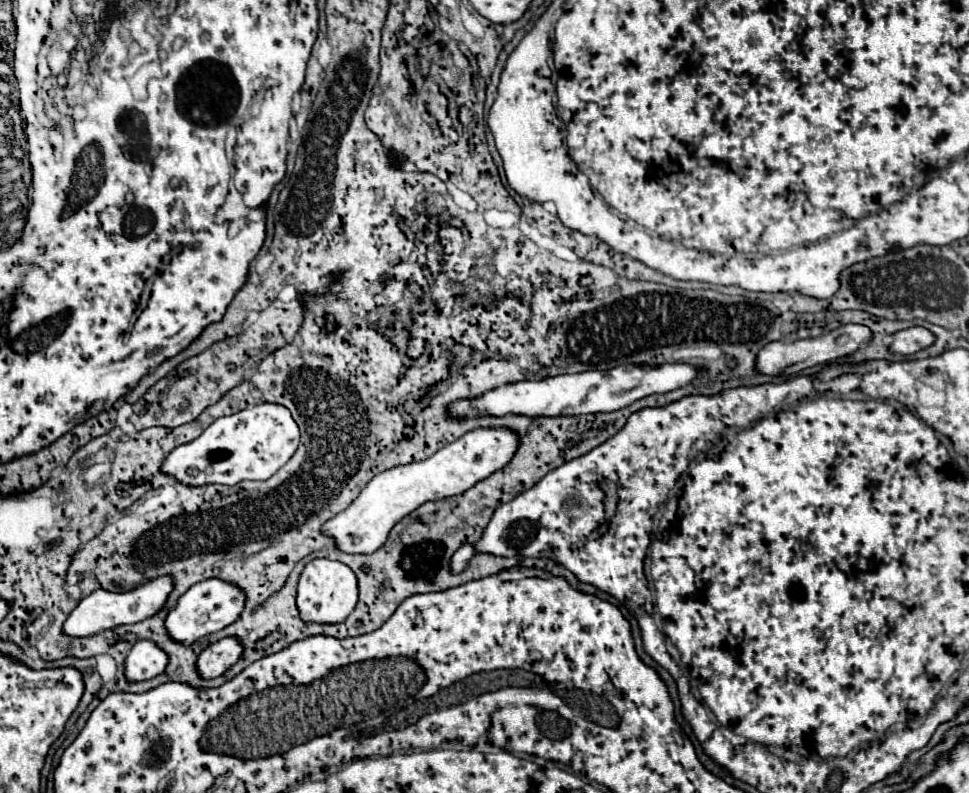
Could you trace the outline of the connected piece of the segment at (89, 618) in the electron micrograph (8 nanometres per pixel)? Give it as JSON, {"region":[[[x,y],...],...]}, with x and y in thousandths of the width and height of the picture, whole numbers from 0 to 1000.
{"region":[[[165,725],[159,730],[153,730],[147,738],[140,738],[138,743],[130,745],[130,748],[118,748],[118,745],[109,745],[109,743],[101,743],[95,750],[87,753],[80,765],[72,773],[72,778],[66,786],[66,798],[72,803],[93,803],[97,798],[103,798],[107,793],[116,793],[122,788],[130,788],[130,786],[142,786],[149,783],[151,778],[161,776],[173,758],[173,750],[180,743],[180,730],[178,725]]]}

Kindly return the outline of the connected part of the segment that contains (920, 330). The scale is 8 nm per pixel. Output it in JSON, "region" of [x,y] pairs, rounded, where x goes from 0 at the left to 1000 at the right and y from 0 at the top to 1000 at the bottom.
{"region":[[[939,412],[939,415],[923,420],[918,443],[931,445],[931,448],[941,448],[941,445],[947,445],[949,440],[960,438],[964,430],[966,430],[964,420],[958,417],[956,412]]]}

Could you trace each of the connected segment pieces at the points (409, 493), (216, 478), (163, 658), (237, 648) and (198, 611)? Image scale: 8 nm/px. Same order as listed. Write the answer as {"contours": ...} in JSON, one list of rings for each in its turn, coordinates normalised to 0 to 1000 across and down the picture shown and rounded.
{"contours":[[[[526,538],[487,541],[438,581],[411,586],[390,596],[357,644],[336,660],[334,672],[345,677],[347,687],[357,697],[386,697],[398,685],[402,667],[419,649],[442,632],[475,624],[493,607],[516,594],[528,581],[535,561],[537,549]]],[[[268,508],[256,516],[250,516],[241,523],[233,523],[223,528],[204,554],[182,564],[169,581],[167,594],[173,599],[180,599],[190,612],[217,612],[217,609],[229,609],[229,612],[244,612],[252,604],[279,604],[295,581],[303,574],[310,559],[310,544],[305,531],[301,528],[299,518],[293,511],[285,508]]],[[[142,808],[130,828],[130,854],[134,859],[149,859],[169,849],[173,839],[173,823],[159,808]]],[[[231,803],[219,813],[215,813],[204,828],[204,846],[208,854],[219,856],[237,844],[252,823],[252,816],[246,803]]],[[[213,730],[198,738],[186,753],[184,763],[171,778],[171,793],[175,803],[180,803],[180,808],[192,808],[192,813],[196,813],[196,808],[204,808],[206,803],[223,798],[235,791],[237,786],[241,786],[248,778],[252,760],[254,760],[254,750],[246,738],[229,730]]]]}

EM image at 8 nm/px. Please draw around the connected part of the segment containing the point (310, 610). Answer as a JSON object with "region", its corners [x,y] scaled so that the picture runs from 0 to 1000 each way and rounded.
{"region":[[[322,705],[312,725],[310,725],[310,735],[308,735],[308,768],[310,768],[310,778],[314,783],[324,783],[324,786],[349,786],[355,783],[367,765],[369,758],[369,733],[367,733],[367,723],[349,707],[341,707],[341,705]]]}

